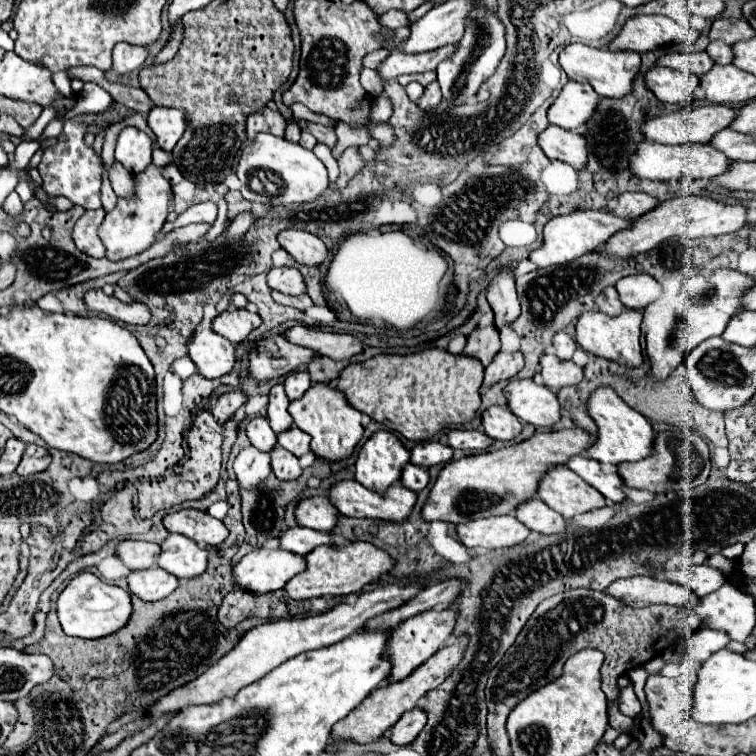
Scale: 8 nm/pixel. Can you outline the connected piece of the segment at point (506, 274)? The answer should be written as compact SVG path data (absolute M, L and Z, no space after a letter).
M504 270L500 272L488 286L488 302L494 310L494 324L500 330L502 326L512 324L518 318L520 302L516 296L514 272Z

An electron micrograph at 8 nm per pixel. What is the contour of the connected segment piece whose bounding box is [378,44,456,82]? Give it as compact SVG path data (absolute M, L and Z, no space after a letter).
M456 44L442 46L438 50L430 50L426 54L406 54L406 52L392 52L378 68L378 74L382 76L382 82L388 82L392 78L398 78L402 74L420 74L428 70L436 70L436 66L450 58L450 52L454 52Z

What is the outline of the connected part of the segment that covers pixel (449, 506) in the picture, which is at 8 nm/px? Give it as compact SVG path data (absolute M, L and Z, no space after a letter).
M574 428L534 434L520 444L512 444L496 452L480 452L452 460L440 470L428 502L422 508L422 516L426 522L442 520L462 524L486 516L514 514L522 502L536 498L538 480L542 480L550 466L566 464L570 456L582 454L590 444L594 444L594 438L586 430Z

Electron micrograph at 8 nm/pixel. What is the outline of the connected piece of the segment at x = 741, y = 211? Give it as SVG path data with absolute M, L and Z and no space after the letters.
M682 196L682 198L670 198L662 204L658 204L658 208L654 208L652 212L640 216L634 220L634 226L628 230L618 232L618 236L612 236L606 242L606 252L612 258L628 258L634 254L642 254L648 252L652 248L656 248L660 242L668 240L668 238L702 238L702 236L722 236L722 234L734 234L738 232L742 226L746 226L746 208L742 204L726 204L726 202L718 202L706 196Z

